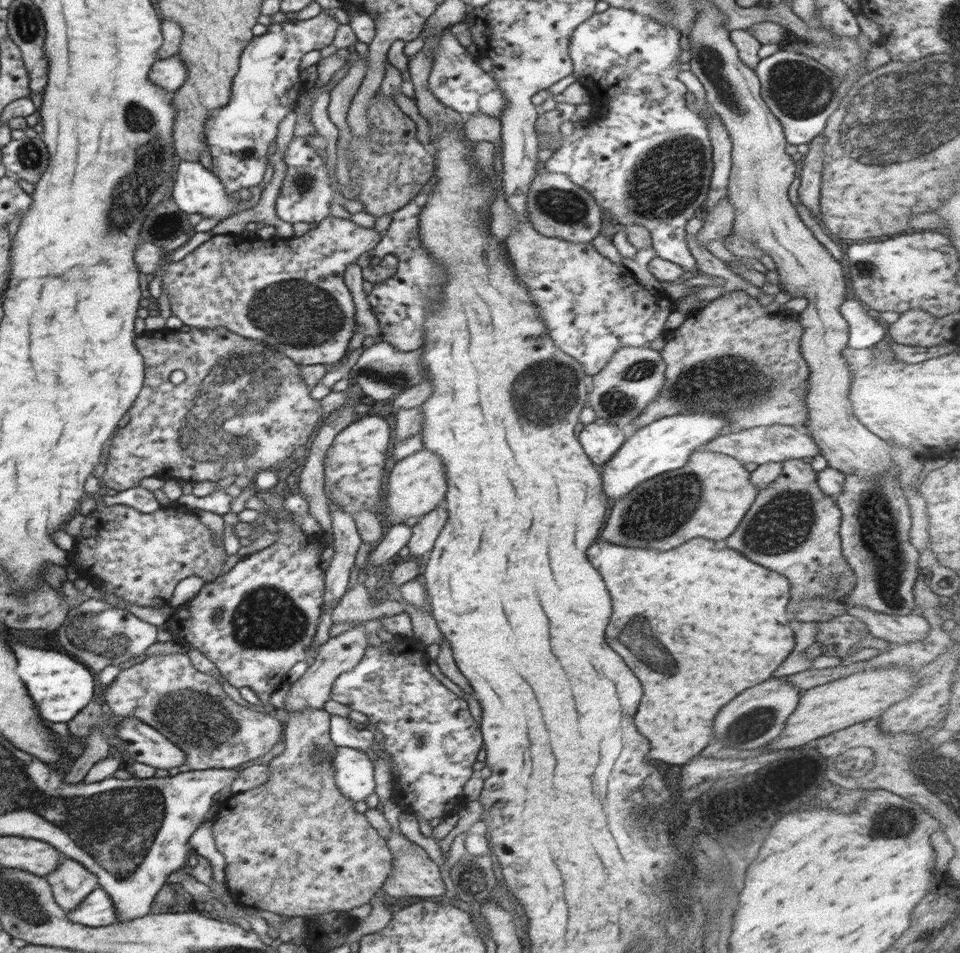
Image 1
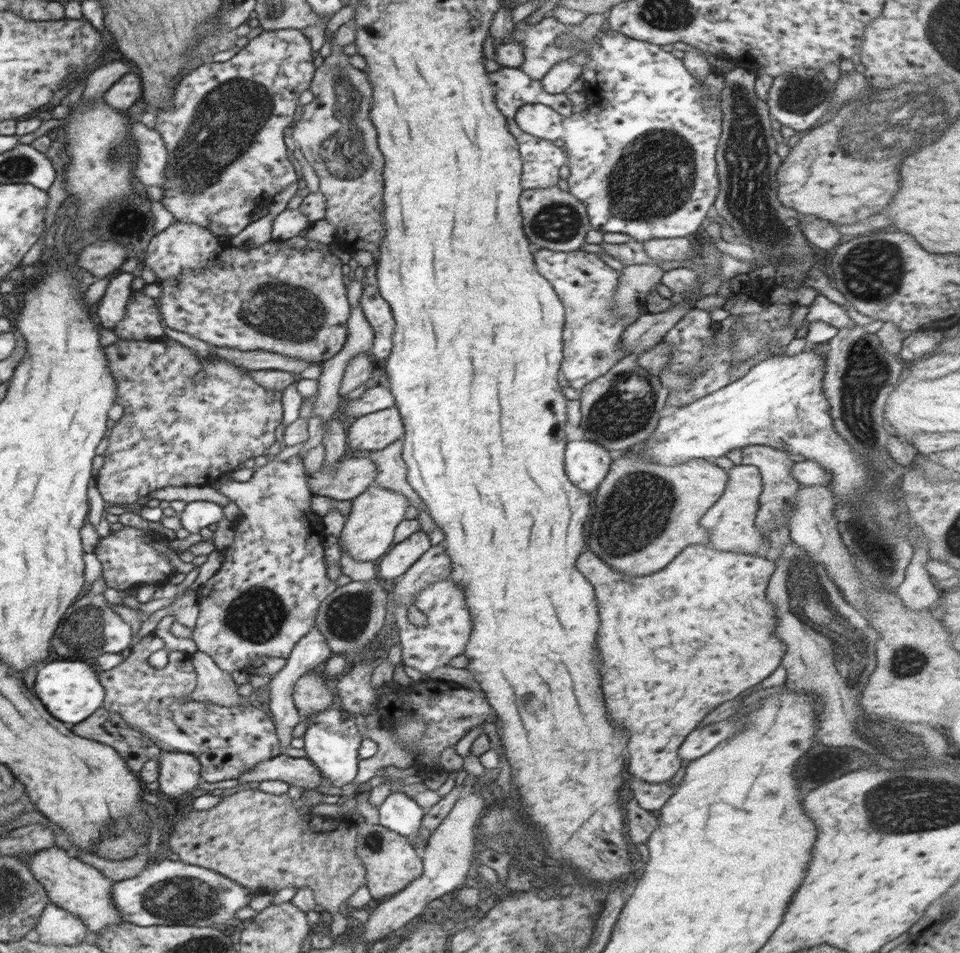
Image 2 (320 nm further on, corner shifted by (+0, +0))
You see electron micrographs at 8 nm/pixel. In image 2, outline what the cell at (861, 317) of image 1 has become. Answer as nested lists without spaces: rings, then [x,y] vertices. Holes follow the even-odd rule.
[[[819,294],[809,306],[806,322],[825,322],[839,329],[853,327],[856,323],[850,319],[846,309],[830,301],[825,295]]]

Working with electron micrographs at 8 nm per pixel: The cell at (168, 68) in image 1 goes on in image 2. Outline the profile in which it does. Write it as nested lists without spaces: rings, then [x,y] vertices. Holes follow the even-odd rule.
[[[133,73],[126,74],[103,94],[103,100],[112,108],[125,110],[142,98],[143,88],[144,81],[140,76]]]

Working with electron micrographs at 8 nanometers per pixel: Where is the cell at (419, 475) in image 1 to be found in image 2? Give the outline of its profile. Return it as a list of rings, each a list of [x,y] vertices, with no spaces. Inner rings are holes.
[[[374,483],[354,499],[350,513],[339,536],[339,546],[354,561],[373,562],[387,554],[393,544],[396,527],[412,514],[413,509],[406,495],[384,489]]]

